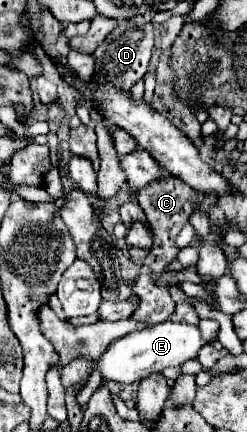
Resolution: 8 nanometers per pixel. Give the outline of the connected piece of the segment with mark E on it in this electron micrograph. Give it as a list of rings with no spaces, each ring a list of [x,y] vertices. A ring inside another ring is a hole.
[[[165,321],[159,325],[145,327],[141,331],[133,331],[131,335],[115,341],[97,361],[75,359],[71,365],[61,369],[61,379],[63,379],[63,385],[67,387],[81,379],[91,377],[91,373],[99,367],[103,379],[117,381],[117,383],[139,383],[143,377],[147,377],[151,373],[163,371],[165,367],[179,367],[185,361],[195,359],[201,347],[215,343],[215,341],[217,341],[217,337],[211,341],[203,339],[201,329],[197,325],[189,325],[185,321]]]

